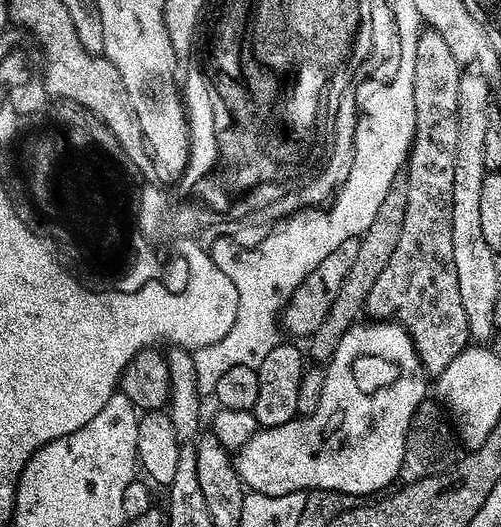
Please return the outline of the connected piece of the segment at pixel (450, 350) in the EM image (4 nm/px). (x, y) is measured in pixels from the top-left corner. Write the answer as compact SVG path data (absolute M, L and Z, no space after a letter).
M434 29L420 30L417 37L417 61L414 65L415 140L411 144L409 164L405 171L407 184L405 225L401 227L401 241L397 241L397 249L393 257L389 257L389 265L385 265L381 277L377 277L377 285L373 285L365 308L366 314L372 320L394 321L406 329L407 336L411 338L417 349L423 370L431 377L437 377L445 372L453 359L469 346L471 339L469 321L466 320L465 308L461 301L457 271L454 269L453 233L451 232L460 76L461 65L457 57L453 57L449 45L445 45L445 37L441 37L441 33L437 33Z

